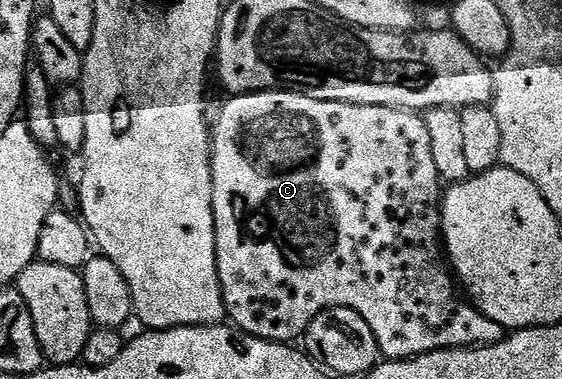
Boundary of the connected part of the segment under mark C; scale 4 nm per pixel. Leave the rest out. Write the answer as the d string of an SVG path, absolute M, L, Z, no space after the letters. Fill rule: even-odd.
M282 91L240 93L228 96L226 99L228 101L224 103L223 110L219 113L219 123L216 126L214 124L213 127L211 166L213 167L213 215L215 216L215 242L217 243L217 271L221 279L227 316L233 322L234 328L266 341L295 343L298 337L300 340L306 334L309 323L313 323L313 319L317 315L321 315L321 311L326 309L352 309L357 311L357 315L361 315L361 319L365 319L365 323L369 323L369 331L373 331L373 335L377 339L379 352L388 361L407 361L411 357L420 357L438 349L470 349L480 345L495 345L498 341L503 340L505 331L502 327L497 323L493 323L493 319L481 315L481 311L475 308L470 300L461 296L460 290L457 288L456 278L453 276L453 270L445 256L445 250L441 244L441 230L443 228L441 182L437 167L433 164L433 150L429 143L429 127L426 120L418 112L409 109L394 109L393 107L377 107L376 105L354 105L353 103L341 103L340 101L318 101L317 99L309 99L300 93L284 93Z

